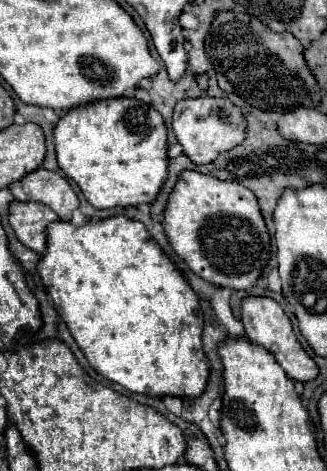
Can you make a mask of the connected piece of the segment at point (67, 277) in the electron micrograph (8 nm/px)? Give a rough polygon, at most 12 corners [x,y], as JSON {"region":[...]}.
{"region":[[124,216],[52,222],[38,274],[88,364],[204,392],[198,296]]}

